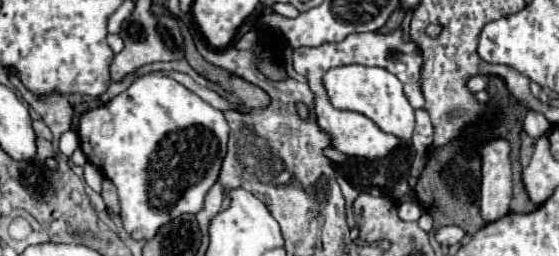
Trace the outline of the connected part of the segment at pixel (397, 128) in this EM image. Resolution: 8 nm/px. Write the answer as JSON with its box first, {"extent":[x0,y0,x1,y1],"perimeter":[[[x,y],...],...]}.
{"extent":[322,66,414,142],"perimeter":[[[340,66],[332,68],[322,78],[330,104],[338,110],[352,110],[368,116],[380,130],[394,134],[400,142],[408,142],[414,132],[414,108],[410,106],[402,82],[384,68],[372,66]]]}

